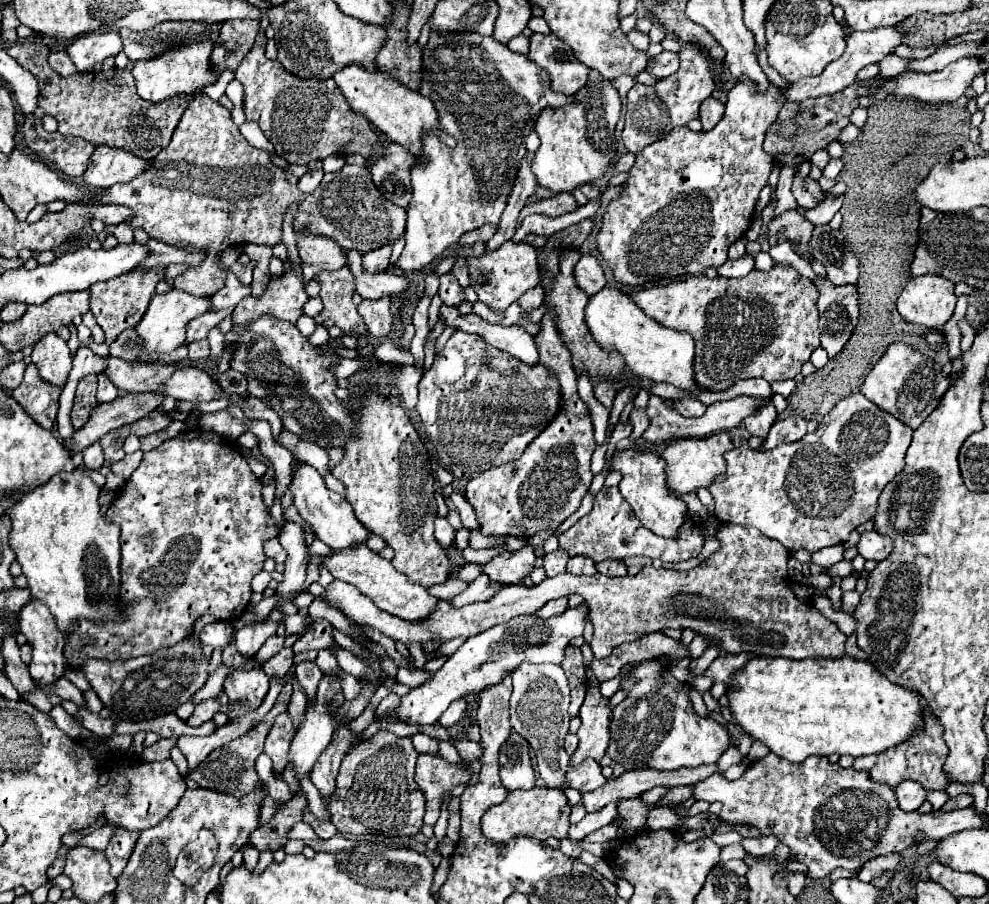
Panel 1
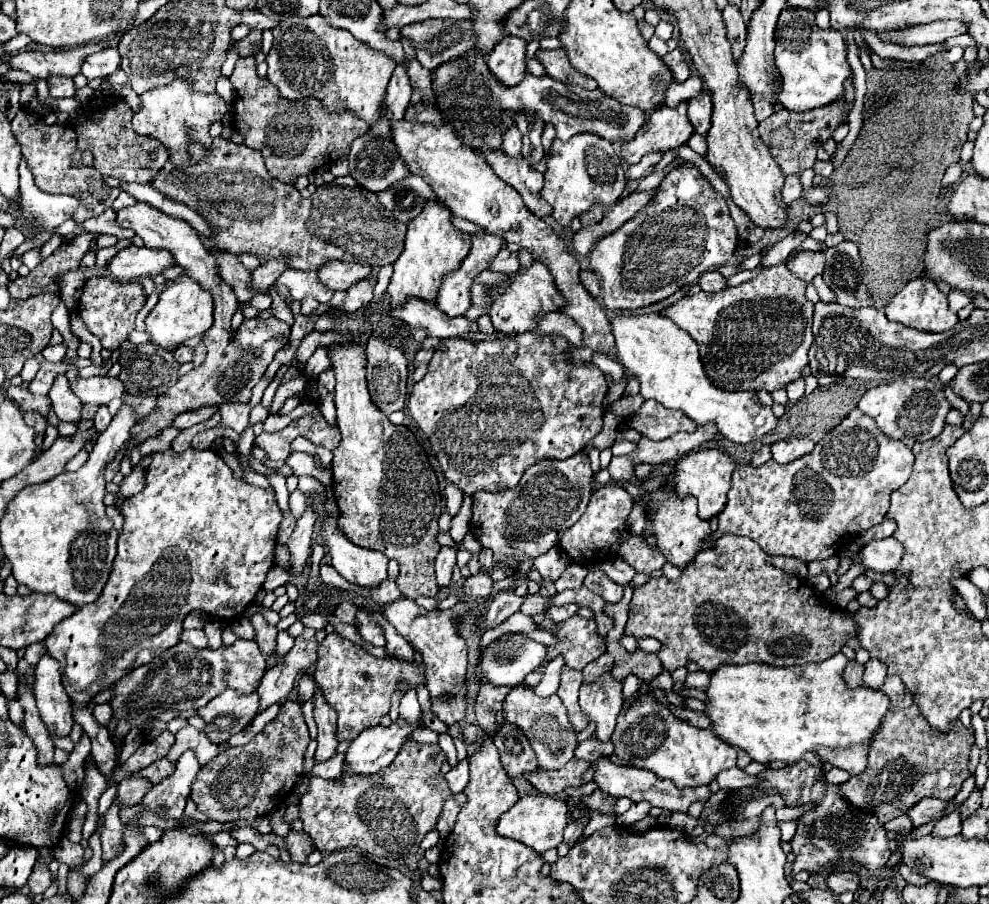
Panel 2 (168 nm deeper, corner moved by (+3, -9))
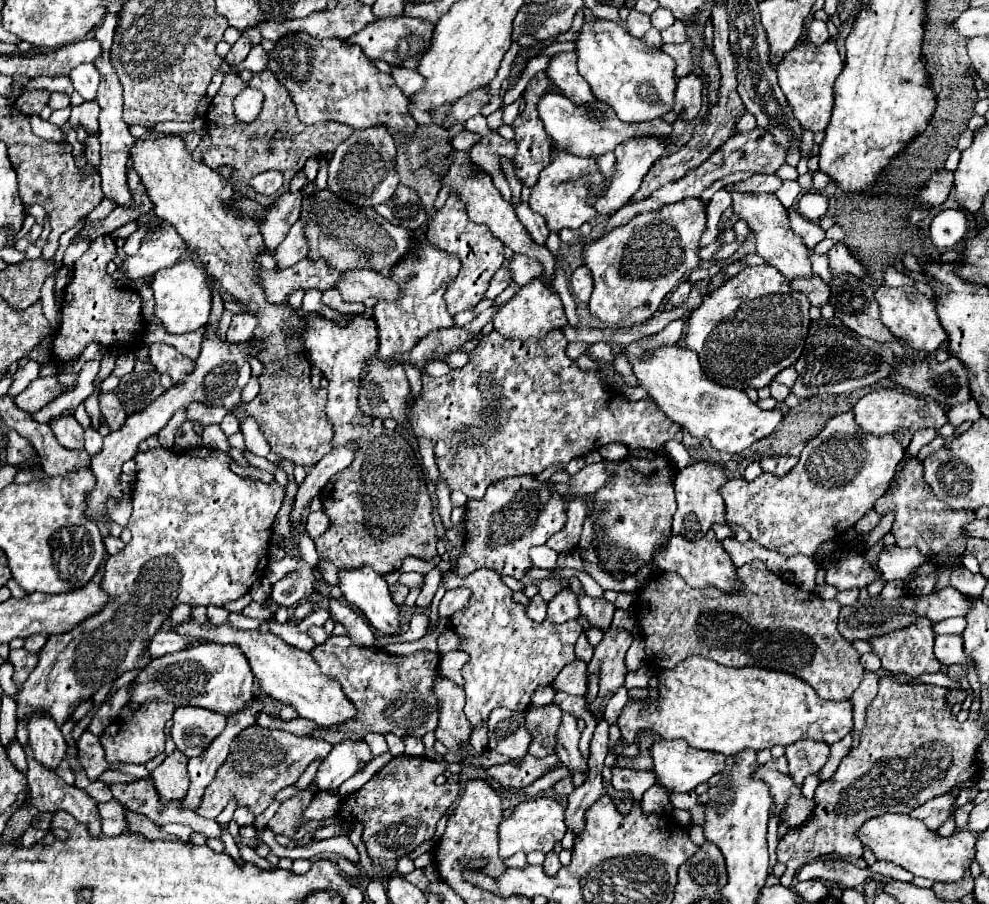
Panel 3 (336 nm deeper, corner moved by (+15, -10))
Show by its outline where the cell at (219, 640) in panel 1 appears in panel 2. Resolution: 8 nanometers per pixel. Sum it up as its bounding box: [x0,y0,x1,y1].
[179,630,207,650]

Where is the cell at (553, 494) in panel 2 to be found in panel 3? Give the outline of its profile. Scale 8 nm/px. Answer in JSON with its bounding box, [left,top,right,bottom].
[457,475,565,579]

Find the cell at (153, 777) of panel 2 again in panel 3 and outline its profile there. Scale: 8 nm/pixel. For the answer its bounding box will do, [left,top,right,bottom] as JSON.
[109,777,223,839]

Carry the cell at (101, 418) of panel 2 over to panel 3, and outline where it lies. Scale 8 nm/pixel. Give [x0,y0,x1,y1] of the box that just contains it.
[85,425,101,455]

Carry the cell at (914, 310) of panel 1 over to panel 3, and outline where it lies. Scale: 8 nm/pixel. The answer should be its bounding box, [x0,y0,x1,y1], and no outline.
[875,285,947,351]

